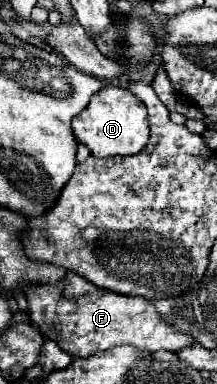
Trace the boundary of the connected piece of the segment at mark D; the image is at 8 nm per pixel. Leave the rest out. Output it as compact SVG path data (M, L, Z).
M104 85L96 95L92 95L88 107L72 119L74 137L84 143L94 157L110 155L136 155L142 151L150 139L150 125L146 115L146 105L130 91L118 85Z

